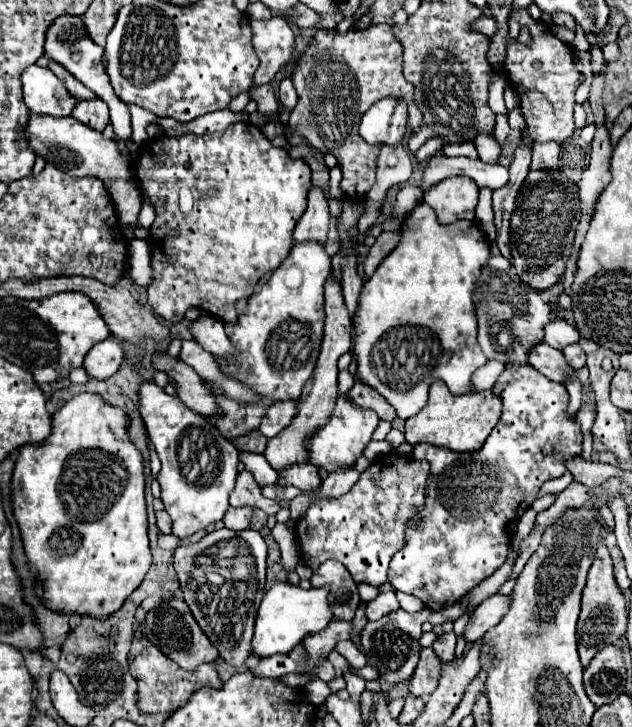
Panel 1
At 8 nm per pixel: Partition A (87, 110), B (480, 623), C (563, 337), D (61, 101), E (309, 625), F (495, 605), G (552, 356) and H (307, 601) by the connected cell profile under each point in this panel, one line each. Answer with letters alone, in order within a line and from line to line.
A
B F
C
D
E H
G

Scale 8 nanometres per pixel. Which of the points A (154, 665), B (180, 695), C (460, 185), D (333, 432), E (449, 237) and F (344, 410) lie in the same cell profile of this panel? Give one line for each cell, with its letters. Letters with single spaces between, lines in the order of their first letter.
A B
C
D F
E

